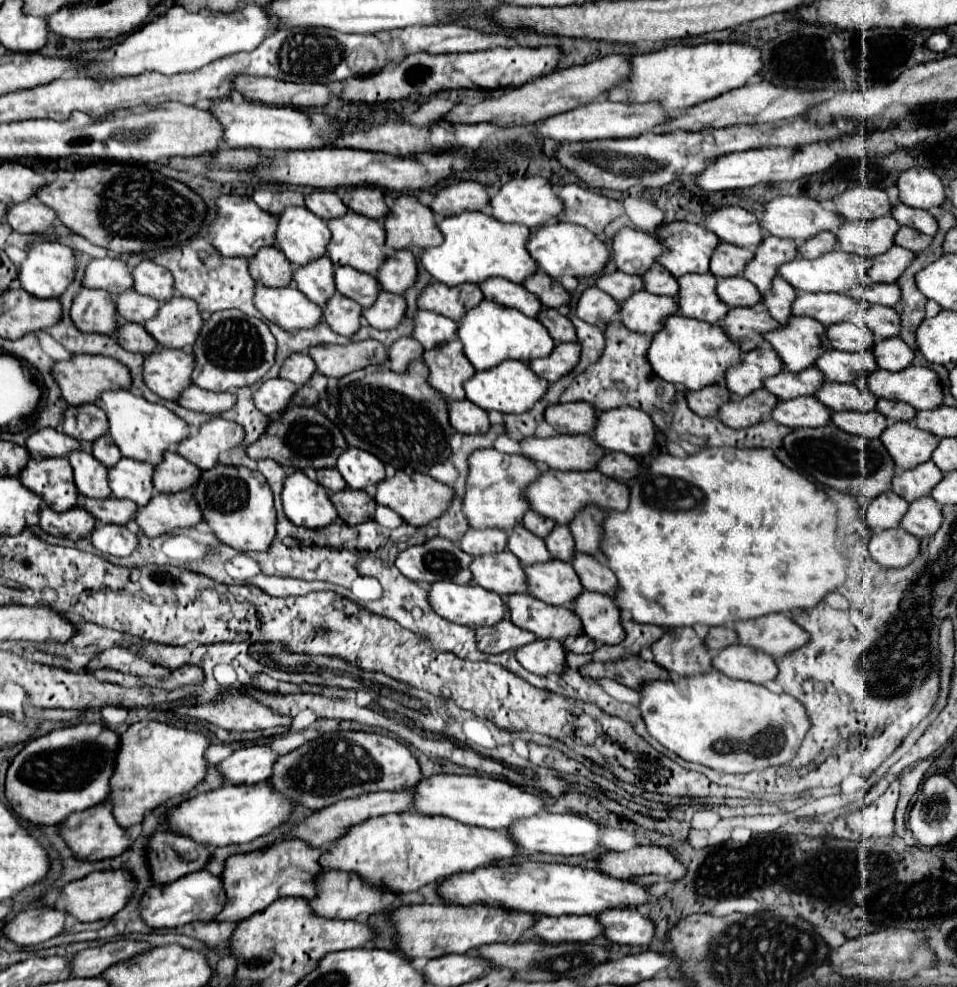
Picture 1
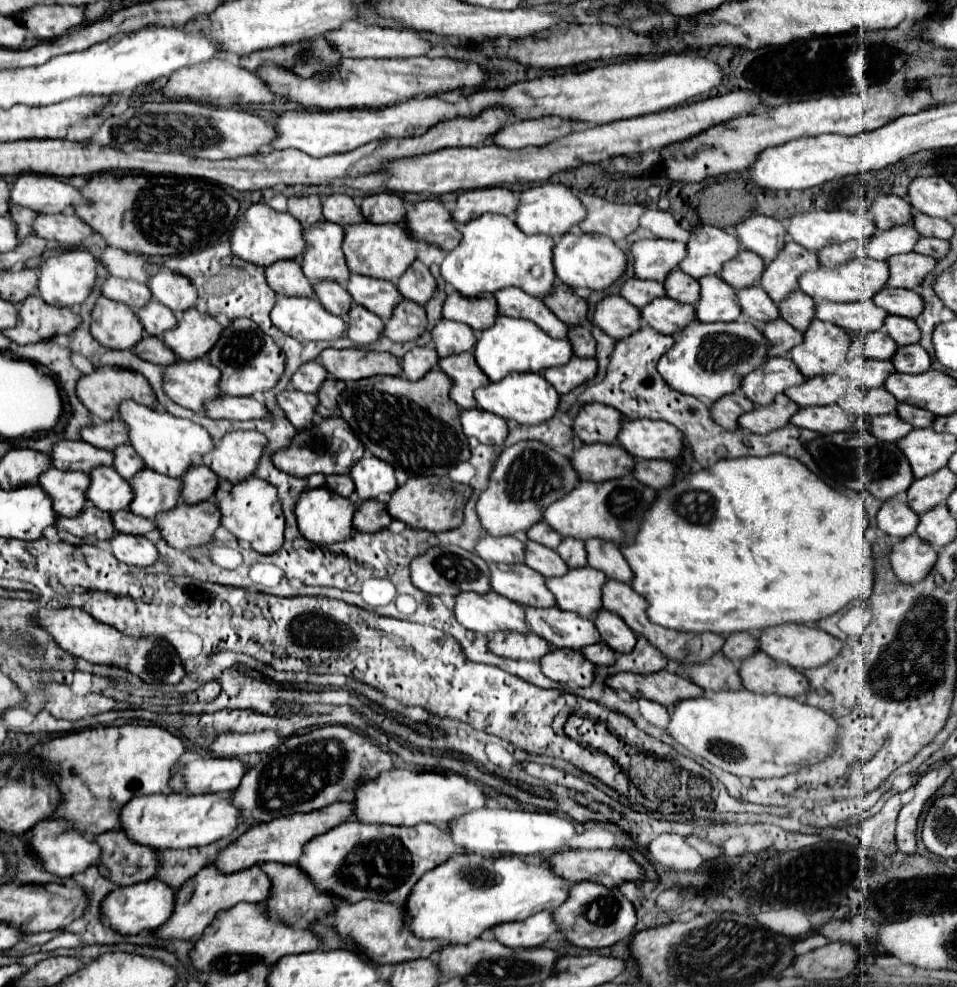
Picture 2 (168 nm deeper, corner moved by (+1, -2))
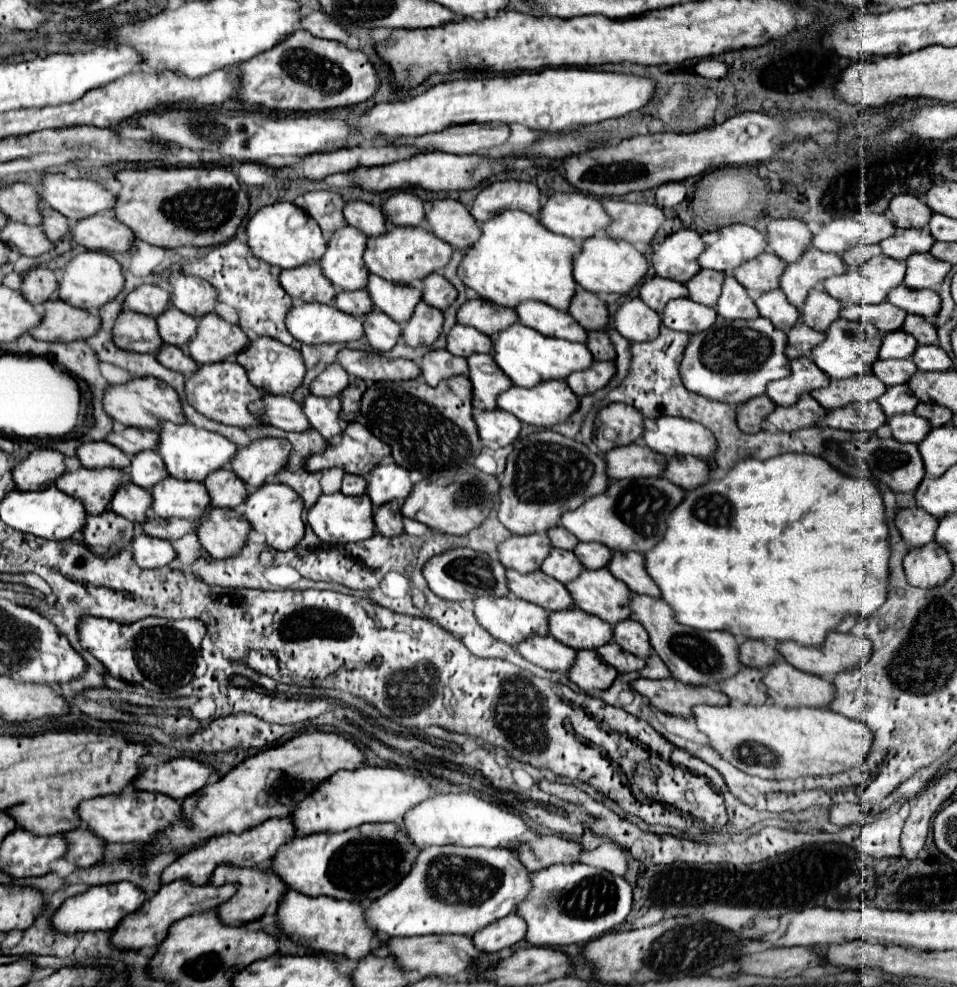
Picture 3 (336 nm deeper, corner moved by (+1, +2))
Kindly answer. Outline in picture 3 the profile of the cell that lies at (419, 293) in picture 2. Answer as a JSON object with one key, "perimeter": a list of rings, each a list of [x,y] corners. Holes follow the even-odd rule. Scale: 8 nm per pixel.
{"perimeter":[[[428,274],[426,278],[422,278],[422,286],[422,300],[438,310],[448,308],[456,298],[456,288],[442,274]]]}

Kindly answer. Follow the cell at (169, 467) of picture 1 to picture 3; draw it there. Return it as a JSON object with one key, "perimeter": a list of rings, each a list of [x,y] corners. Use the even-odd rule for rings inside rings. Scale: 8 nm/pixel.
{"perimeter":[[[228,468],[210,472],[208,478],[204,480],[204,486],[210,496],[210,506],[220,508],[236,508],[238,504],[244,502],[244,496],[248,494],[244,482]]]}

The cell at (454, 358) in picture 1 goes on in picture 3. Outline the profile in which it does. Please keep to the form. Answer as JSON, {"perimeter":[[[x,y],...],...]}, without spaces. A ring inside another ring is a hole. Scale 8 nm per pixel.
{"perimeter":[[[470,354],[468,362],[468,378],[472,382],[472,406],[480,410],[494,410],[496,396],[510,388],[512,382],[504,378],[504,372],[496,368],[496,362],[490,354]]]}

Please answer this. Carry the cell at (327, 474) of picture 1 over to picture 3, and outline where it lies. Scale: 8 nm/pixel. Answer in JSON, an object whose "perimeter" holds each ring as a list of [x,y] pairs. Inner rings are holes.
{"perimeter":[[[344,474],[342,478],[342,494],[348,496],[360,496],[366,490],[366,480],[364,476],[356,476],[356,474]]]}

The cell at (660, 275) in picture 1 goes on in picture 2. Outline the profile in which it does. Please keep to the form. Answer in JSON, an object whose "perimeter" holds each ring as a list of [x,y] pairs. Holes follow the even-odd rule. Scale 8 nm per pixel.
{"perimeter":[[[678,268],[674,272],[670,272],[670,276],[664,282],[666,292],[670,298],[684,302],[684,304],[696,304],[696,300],[700,300],[700,284],[696,278],[680,272]]]}

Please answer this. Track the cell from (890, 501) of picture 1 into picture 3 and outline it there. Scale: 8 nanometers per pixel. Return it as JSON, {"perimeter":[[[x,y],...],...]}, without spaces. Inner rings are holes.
{"perimeter":[[[898,508],[894,526],[900,530],[902,538],[912,544],[912,546],[922,546],[934,540],[934,530],[936,530],[938,520],[924,512],[922,508]]]}

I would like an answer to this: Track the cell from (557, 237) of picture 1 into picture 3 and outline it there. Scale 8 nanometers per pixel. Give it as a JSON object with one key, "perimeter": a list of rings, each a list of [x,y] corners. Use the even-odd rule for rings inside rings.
{"perimeter":[[[592,236],[582,242],[582,250],[572,260],[572,274],[574,282],[590,292],[616,292],[626,294],[634,286],[640,284],[640,280],[648,272],[646,258],[624,240],[614,240],[608,236]]]}

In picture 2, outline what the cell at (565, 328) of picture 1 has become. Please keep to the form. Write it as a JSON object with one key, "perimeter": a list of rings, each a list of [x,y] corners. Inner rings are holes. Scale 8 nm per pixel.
{"perimeter":[[[580,324],[580,326],[570,328],[568,340],[572,342],[576,356],[580,356],[580,358],[594,358],[594,356],[596,356],[596,340],[594,340],[594,336],[592,336],[592,340],[590,340],[590,330],[588,330],[588,326]]]}

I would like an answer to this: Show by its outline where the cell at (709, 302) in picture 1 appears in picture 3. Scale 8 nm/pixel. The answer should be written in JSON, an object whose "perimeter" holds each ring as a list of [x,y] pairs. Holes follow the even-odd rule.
{"perimeter":[[[732,274],[724,276],[722,282],[722,294],[716,302],[716,312],[722,318],[756,318],[756,306],[754,300],[746,294],[746,290],[738,284],[738,280]]]}

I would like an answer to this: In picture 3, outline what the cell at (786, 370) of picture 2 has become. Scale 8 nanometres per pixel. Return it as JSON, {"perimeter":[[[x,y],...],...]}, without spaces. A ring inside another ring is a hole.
{"perimeter":[[[806,356],[790,360],[788,368],[790,368],[790,376],[772,380],[766,386],[766,396],[776,406],[794,404],[796,396],[810,392],[812,388],[824,388],[824,384],[828,384],[828,376],[824,376],[824,372],[820,372]]]}

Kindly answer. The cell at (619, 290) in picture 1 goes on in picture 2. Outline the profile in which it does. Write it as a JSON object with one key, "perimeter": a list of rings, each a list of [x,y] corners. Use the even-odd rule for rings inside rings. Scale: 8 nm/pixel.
{"perimeter":[[[630,278],[622,286],[622,298],[626,298],[636,308],[644,308],[644,304],[650,304],[652,298],[662,298],[662,296],[666,296],[666,292],[660,282]]]}

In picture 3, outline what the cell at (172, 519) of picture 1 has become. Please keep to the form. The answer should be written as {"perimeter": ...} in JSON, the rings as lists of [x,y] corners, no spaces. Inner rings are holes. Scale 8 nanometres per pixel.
{"perimeter":[[[210,508],[210,512],[196,522],[198,542],[212,558],[238,554],[248,532],[248,522],[242,512],[234,508]]]}

